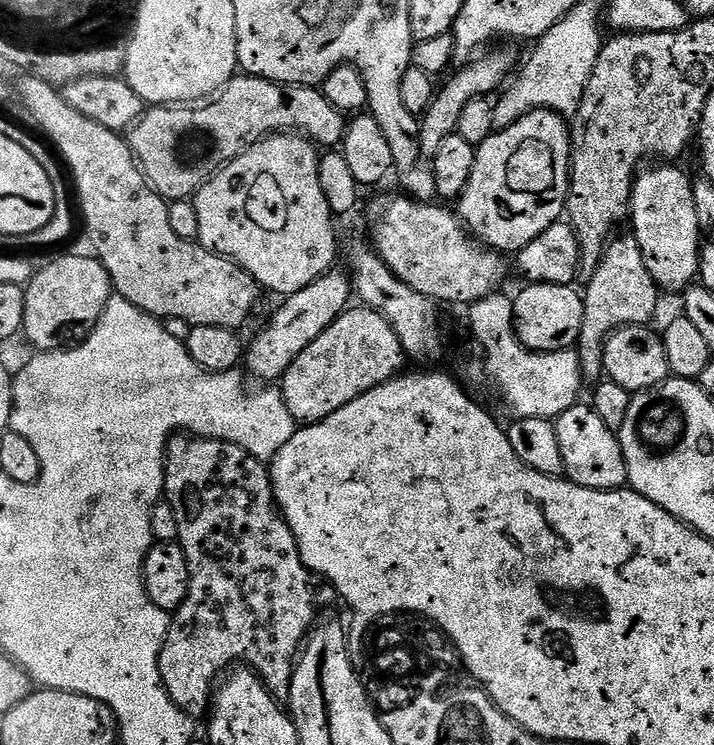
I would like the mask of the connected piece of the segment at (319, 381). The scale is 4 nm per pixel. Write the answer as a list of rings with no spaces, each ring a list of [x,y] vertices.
[[[352,306],[326,330],[322,330],[322,334],[318,334],[318,338],[314,338],[314,342],[310,342],[310,346],[306,346],[302,354],[298,354],[298,358],[294,358],[294,362],[282,377],[284,401],[292,417],[301,425],[319,424],[330,414],[342,410],[342,406],[357,400],[362,394],[401,375],[405,368],[404,347],[398,334],[394,334],[390,322],[386,322],[374,310],[363,306]]]

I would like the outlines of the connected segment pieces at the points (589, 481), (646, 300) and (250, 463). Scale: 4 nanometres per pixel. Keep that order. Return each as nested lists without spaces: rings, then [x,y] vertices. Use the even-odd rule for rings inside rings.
[[[578,402],[572,408],[567,408],[560,416],[555,417],[556,433],[558,434],[558,446],[562,446],[562,462],[564,463],[564,476],[571,480],[573,484],[589,488],[590,490],[602,490],[603,492],[610,492],[613,490],[620,490],[627,485],[628,471],[626,470],[626,458],[622,454],[622,446],[620,445],[620,437],[617,433],[610,430],[610,426],[606,426],[606,422],[602,422],[602,418],[598,418],[598,414],[587,403]]]
[[[613,235],[604,245],[604,257],[596,272],[586,281],[582,295],[585,313],[578,341],[580,371],[585,381],[596,382],[604,376],[604,343],[620,328],[630,324],[647,325],[660,304],[661,289],[657,288],[646,262],[642,262],[642,250],[635,236]]]
[[[191,434],[173,435],[172,439],[168,441],[168,451],[164,458],[164,496],[166,502],[174,510],[174,518],[178,518],[176,540],[182,546],[182,550],[186,554],[186,562],[190,566],[188,597],[184,599],[182,606],[171,617],[168,633],[160,651],[160,677],[164,683],[166,694],[187,716],[199,718],[202,715],[201,717],[203,717],[209,711],[214,695],[212,679],[215,678],[216,671],[219,668],[225,667],[224,669],[227,669],[229,666],[241,664],[253,669],[277,700],[287,701],[288,691],[292,685],[292,670],[298,659],[298,653],[317,619],[317,617],[315,618],[316,596],[312,593],[313,573],[309,572],[308,567],[302,562],[294,534],[276,506],[272,494],[272,478],[265,461],[254,458],[246,450],[242,450],[242,446],[228,444],[225,440],[206,440],[202,436]]]

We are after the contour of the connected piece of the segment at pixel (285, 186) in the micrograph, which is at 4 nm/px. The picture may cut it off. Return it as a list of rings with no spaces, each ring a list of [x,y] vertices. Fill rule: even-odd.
[[[269,134],[260,140],[257,144],[251,144],[242,155],[234,158],[221,172],[215,172],[208,183],[201,186],[196,192],[192,205],[194,210],[198,210],[198,244],[205,252],[216,252],[220,256],[227,256],[239,268],[245,268],[261,289],[277,292],[280,298],[293,296],[298,294],[298,290],[302,290],[306,286],[310,286],[310,282],[314,282],[320,276],[327,276],[333,271],[336,260],[336,232],[332,229],[332,220],[334,214],[330,210],[330,206],[326,202],[326,194],[322,194],[322,186],[318,183],[318,166],[320,165],[321,153],[318,151],[317,145],[311,140],[300,134]]]

